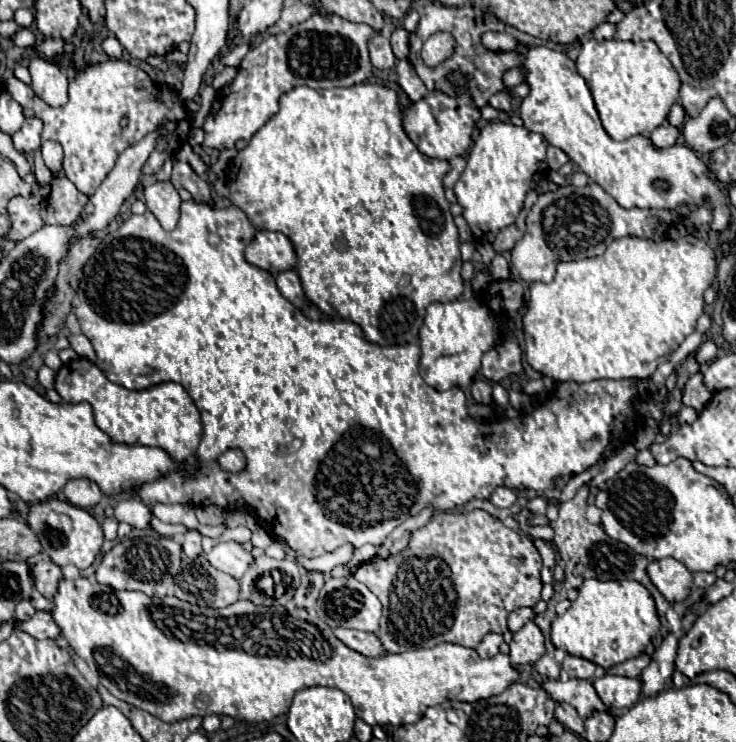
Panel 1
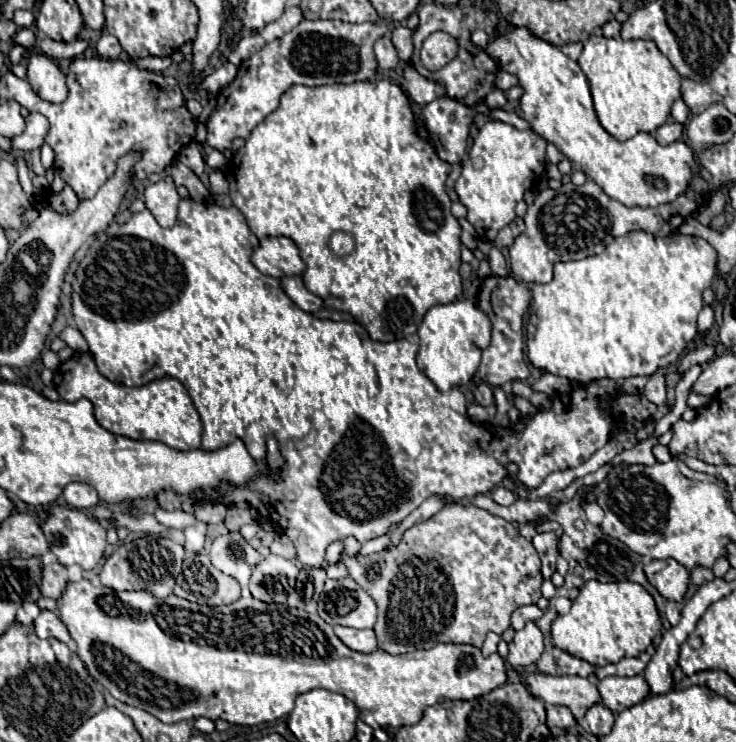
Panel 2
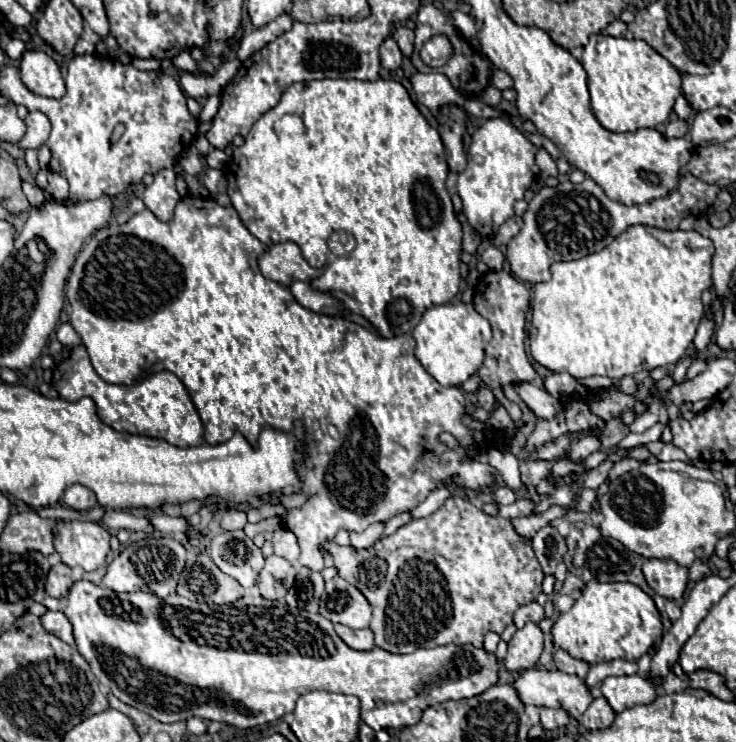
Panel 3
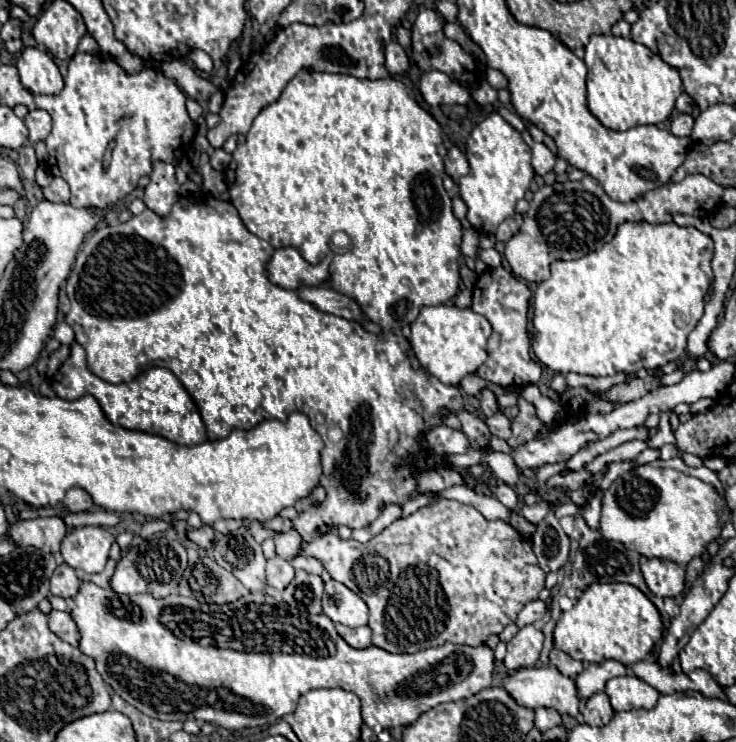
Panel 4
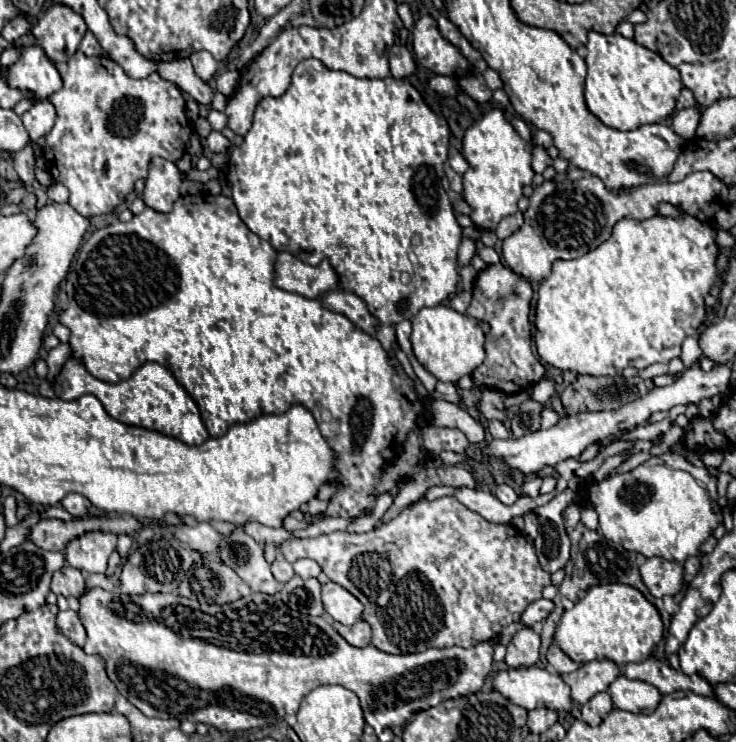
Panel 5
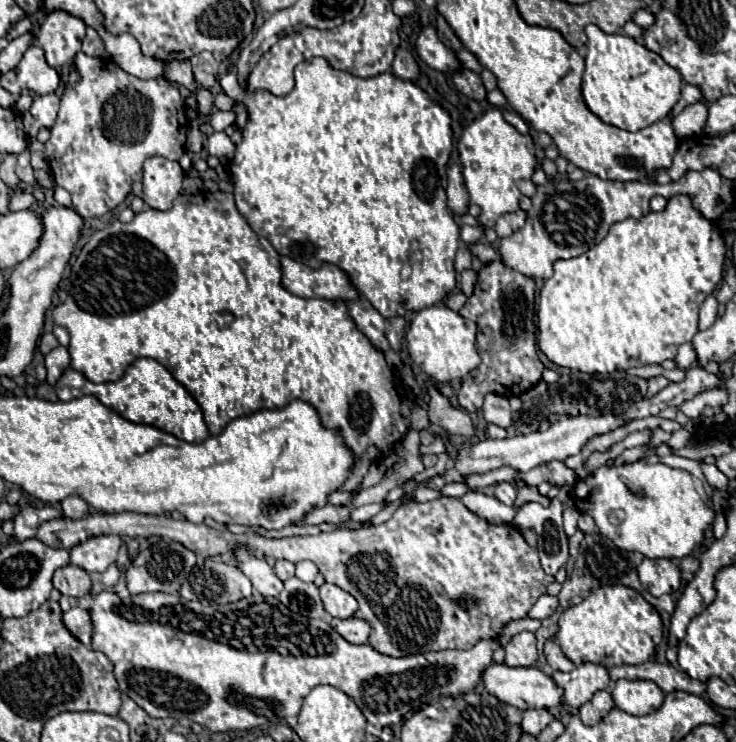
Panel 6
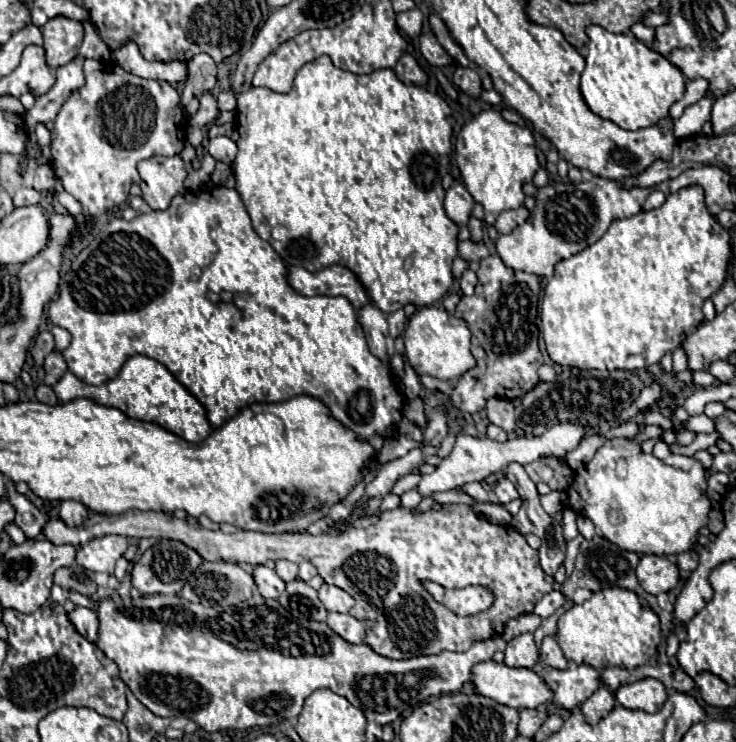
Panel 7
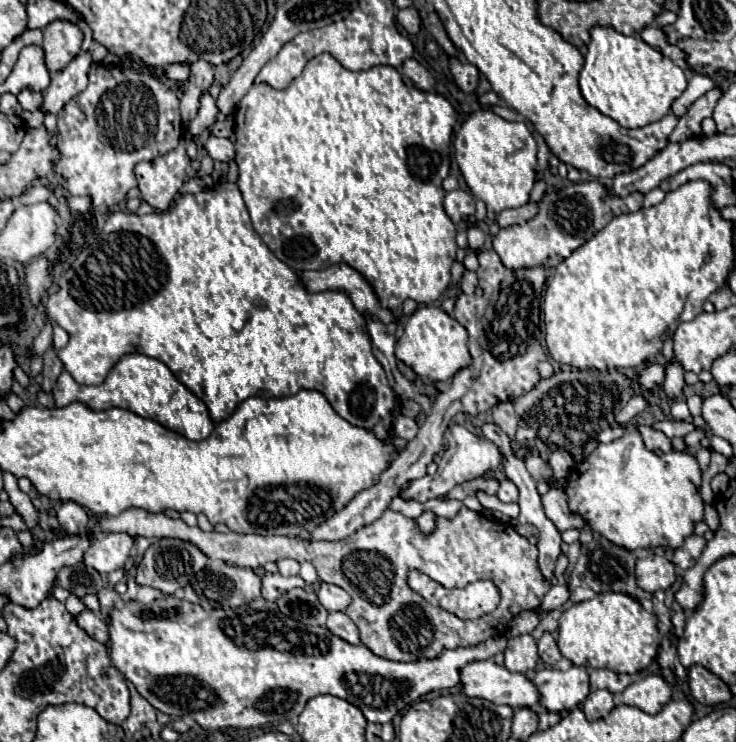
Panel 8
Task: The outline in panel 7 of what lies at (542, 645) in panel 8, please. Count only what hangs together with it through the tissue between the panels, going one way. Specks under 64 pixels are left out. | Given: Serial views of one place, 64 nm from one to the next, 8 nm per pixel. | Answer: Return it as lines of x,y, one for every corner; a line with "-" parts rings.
546,636
542,640
542,646
540,646
540,660
552,668
558,668
558,670
564,670
568,666
558,642
552,638
552,636

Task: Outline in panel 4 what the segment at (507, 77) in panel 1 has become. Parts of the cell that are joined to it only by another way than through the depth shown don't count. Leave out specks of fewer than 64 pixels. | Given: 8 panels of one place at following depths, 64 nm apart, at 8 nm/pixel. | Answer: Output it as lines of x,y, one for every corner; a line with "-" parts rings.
488,68
488,70
486,70
486,82
488,82
492,88
496,88
496,90
500,90
500,88
506,88
506,86
508,86
506,76
504,76
502,72
494,70
494,68

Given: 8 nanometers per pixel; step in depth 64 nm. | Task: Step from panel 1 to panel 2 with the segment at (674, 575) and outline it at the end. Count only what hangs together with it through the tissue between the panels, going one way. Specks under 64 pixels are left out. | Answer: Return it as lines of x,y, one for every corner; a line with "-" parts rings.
672,558
666,560
650,560
644,566
648,582
666,598
680,602
688,590
690,572

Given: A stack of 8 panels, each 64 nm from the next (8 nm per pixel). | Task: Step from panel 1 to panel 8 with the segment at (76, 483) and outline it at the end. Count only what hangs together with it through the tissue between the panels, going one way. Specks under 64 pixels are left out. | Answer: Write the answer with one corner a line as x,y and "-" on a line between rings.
64,502
56,516
58,516
60,528
66,534
70,534
70,536
82,534
86,530
86,526
88,526
88,514
86,514
86,510
80,504
76,504
76,502

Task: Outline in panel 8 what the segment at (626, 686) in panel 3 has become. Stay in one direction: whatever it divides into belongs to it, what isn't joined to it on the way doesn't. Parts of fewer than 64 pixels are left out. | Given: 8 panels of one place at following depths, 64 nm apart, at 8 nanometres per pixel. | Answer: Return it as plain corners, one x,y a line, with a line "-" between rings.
658,674
638,678
636,682
632,682
622,692
622,702
624,704
636,706
636,708
640,708
642,712
648,712
648,714
660,712
670,700
672,700
672,688

